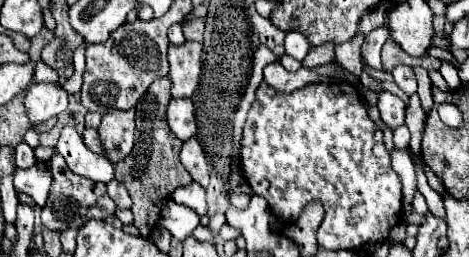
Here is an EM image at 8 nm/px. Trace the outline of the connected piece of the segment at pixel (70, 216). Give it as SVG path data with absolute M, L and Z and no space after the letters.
M56 154L52 160L50 160L50 168L52 168L52 176L54 176L54 182L52 182L52 188L50 188L50 196L48 196L48 202L46 206L42 208L42 224L50 230L58 230L58 232L64 232L68 228L80 228L86 220L90 218L96 218L96 220L104 220L108 216L114 214L116 206L114 202L106 196L106 186L104 184L94 184L94 182L84 182L80 178L76 178L66 160Z

